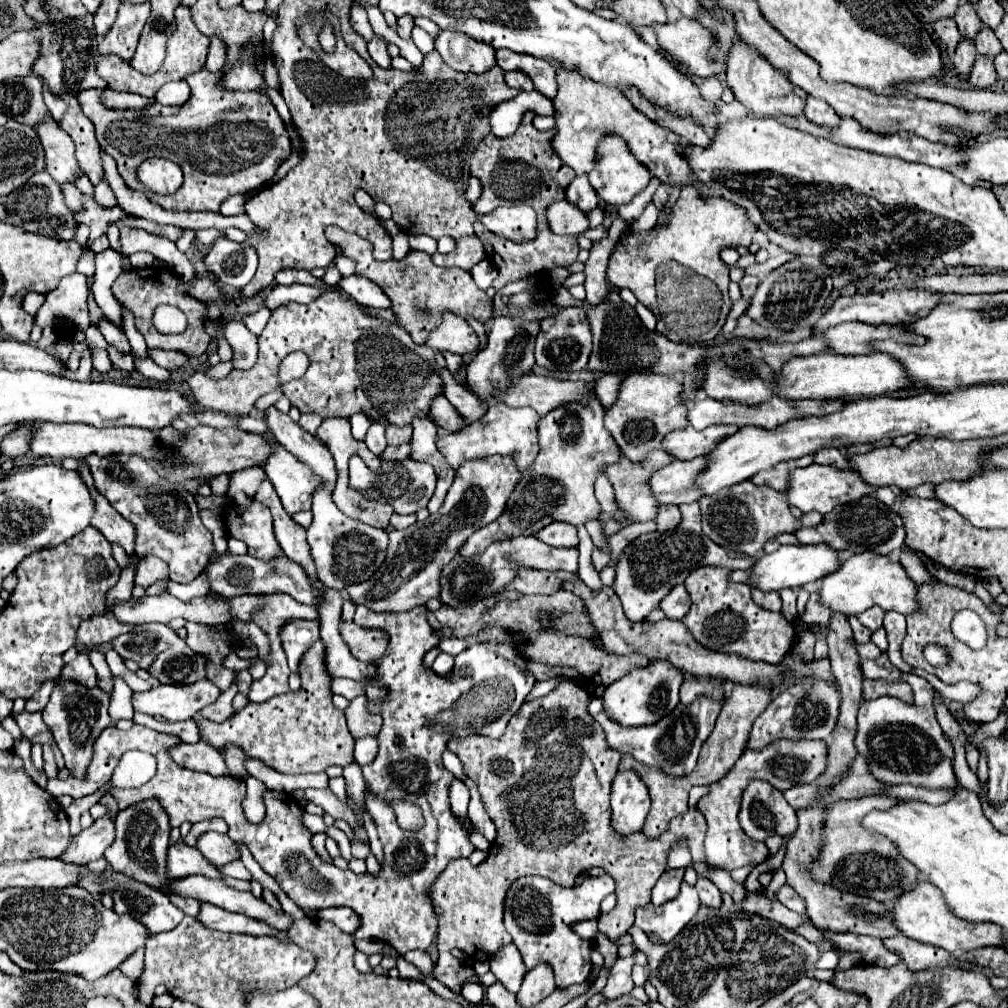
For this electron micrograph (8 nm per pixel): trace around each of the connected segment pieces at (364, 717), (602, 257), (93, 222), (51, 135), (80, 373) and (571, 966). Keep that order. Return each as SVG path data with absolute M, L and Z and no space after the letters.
M315 642L303 656L299 666L301 690L273 696L261 704L249 702L235 716L227 718L227 722L215 724L211 720L199 720L201 736L209 744L223 746L235 744L247 756L265 762L269 768L281 774L305 774L305 772L321 772L325 766L337 764L347 766L353 758L353 736L377 735L382 726L382 718L367 710L367 696L357 696L351 700L345 714L333 706L331 692L331 676L327 676L327 668L323 668L323 642Z
M616 216L609 229L609 235L594 241L593 249L590 250L589 260L585 262L585 290L587 290L587 302L599 304L607 294L607 260L611 254L611 248L617 244L620 236L629 227L629 223L620 216Z
M83 195L83 204L85 208L75 213L74 218L77 223L84 223L90 228L87 248L89 248L89 244L92 244L97 238L105 234L110 223L119 222L130 217L130 215L125 211L123 212L123 209L118 205L106 209L98 205L87 195Z
M47 116L43 122L39 122L35 130L45 150L47 172L55 182L59 184L73 182L77 176L83 174L75 160L75 148L71 136L61 128L61 124L53 116Z
M86 349L83 351L82 355L84 360L80 361L80 366L76 372L64 370L60 373L60 376L79 381L89 379L93 370L91 352L89 349Z
M607 874L587 876L583 884L571 888L563 888L561 884L539 876L515 880L515 884L507 890L505 896L505 928L511 934L515 946L519 948L527 970L537 966L539 962L547 962L553 966L557 988L585 982L591 974L591 942L581 940L569 928L569 924L599 918L599 904L611 892L615 892L615 880Z

